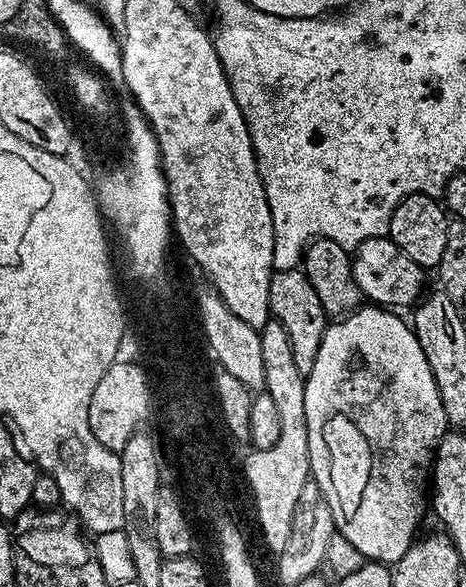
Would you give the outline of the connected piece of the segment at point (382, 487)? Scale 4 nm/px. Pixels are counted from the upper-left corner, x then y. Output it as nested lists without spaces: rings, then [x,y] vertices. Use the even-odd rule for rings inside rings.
[[[367,304],[346,316],[340,317],[338,320],[332,321],[330,325],[328,325],[327,330],[323,333],[321,348],[317,348],[317,360],[313,360],[313,372],[306,375],[305,378],[305,420],[307,421],[307,431],[309,432],[309,464],[311,465],[311,478],[319,485],[321,492],[325,496],[325,500],[329,504],[331,515],[335,521],[335,529],[338,534],[345,536],[345,540],[349,540],[349,544],[353,544],[353,548],[357,548],[357,552],[361,552],[364,559],[384,564],[399,562],[401,556],[405,556],[405,552],[411,547],[411,543],[416,541],[417,533],[415,534],[415,529],[418,528],[419,521],[423,518],[423,509],[425,509],[426,506],[428,509],[429,506],[429,471],[433,466],[433,455],[439,445],[440,438],[448,433],[449,430],[449,423],[445,416],[445,408],[441,404],[441,396],[437,392],[437,384],[433,380],[433,372],[429,372],[429,360],[425,360],[425,352],[421,352],[421,344],[417,340],[414,329],[412,329],[408,323],[406,326],[395,314],[398,313],[392,312],[387,308],[380,308],[375,304]]]

